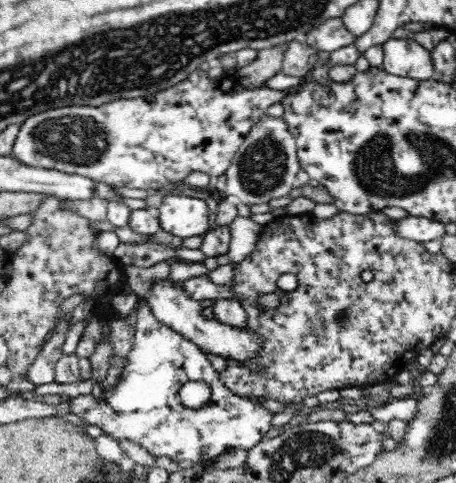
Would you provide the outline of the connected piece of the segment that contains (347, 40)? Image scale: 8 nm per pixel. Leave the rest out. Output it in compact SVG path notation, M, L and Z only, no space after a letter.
M341 17L330 19L320 27L307 32L302 39L306 45L316 49L316 52L334 52L339 48L349 46L354 38L352 33L344 28Z

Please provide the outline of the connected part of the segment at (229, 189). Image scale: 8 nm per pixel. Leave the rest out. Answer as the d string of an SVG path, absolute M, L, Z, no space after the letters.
M262 114L236 151L224 174L227 177L224 189L226 194L238 196L239 202L248 206L266 204L272 198L288 196L288 192L298 183L296 173L301 168L296 150L296 139L283 117Z

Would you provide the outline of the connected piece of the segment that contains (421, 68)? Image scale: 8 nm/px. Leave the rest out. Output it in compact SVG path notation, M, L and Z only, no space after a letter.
M411 38L388 39L382 43L384 60L380 68L394 76L412 77L418 81L435 78L431 52Z

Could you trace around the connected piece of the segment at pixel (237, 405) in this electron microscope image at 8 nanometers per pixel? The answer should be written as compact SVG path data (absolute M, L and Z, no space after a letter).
M140 299L137 302L137 312L136 312L136 331L133 339L133 346L130 350L130 353L126 356L127 364L124 368L122 374L120 374L119 382L114 386L109 386L100 397L96 398L92 393L86 395L78 395L72 397L64 397L60 403L68 403L68 412L75 414L80 417L82 420L85 420L86 424L90 424L92 426L97 426L101 429L102 434L105 436L109 436L115 442L120 443L121 441L128 439L129 441L134 441L150 455L154 457L166 457L170 458L174 461L182 462L182 460L190 460L190 462L204 462L206 460L214 461L216 457L220 456L220 454L226 454L229 451L234 451L235 449L244 449L244 451L250 451L254 446L258 446L260 442L264 442L266 440L267 432L273 427L272 426L272 414L268 409L264 408L258 402L250 401L248 399L244 399L244 397L238 397L232 393L231 390L227 388L220 381L219 374L212 367L212 364L206 359L206 354L200 351L200 348L194 344L190 343L190 341L186 340L186 338L182 337L182 334L176 333L176 331L172 330L171 327L160 323L150 311L149 306L145 299Z

